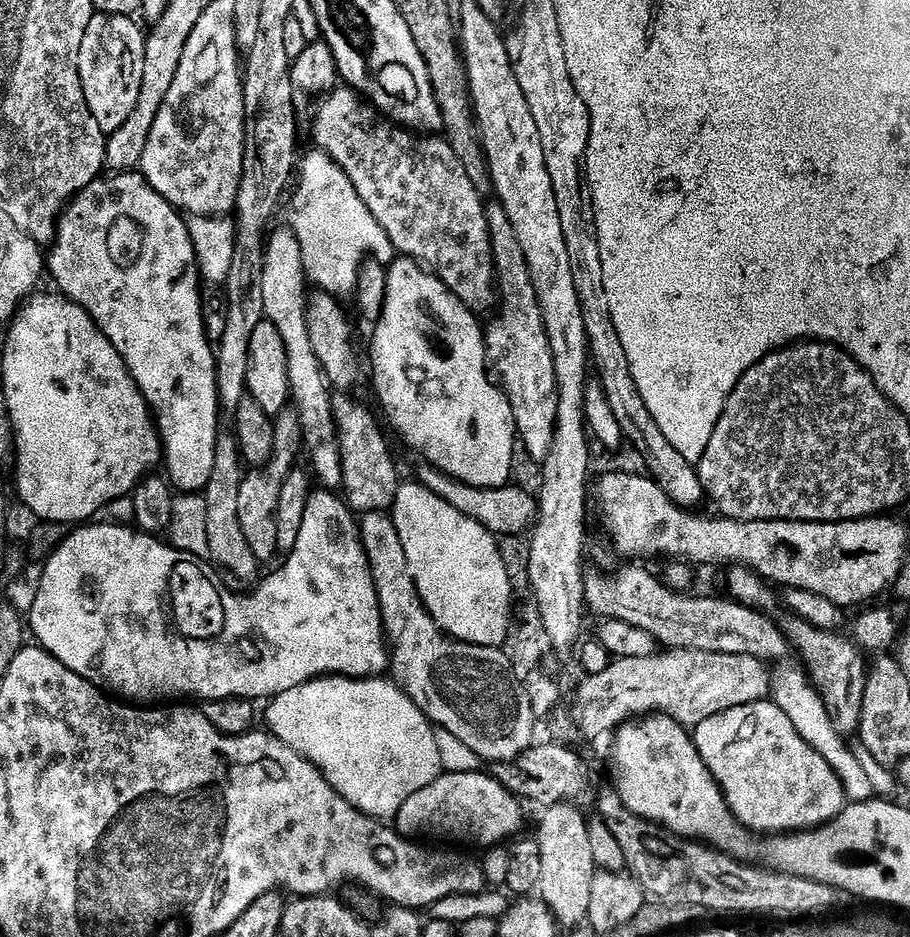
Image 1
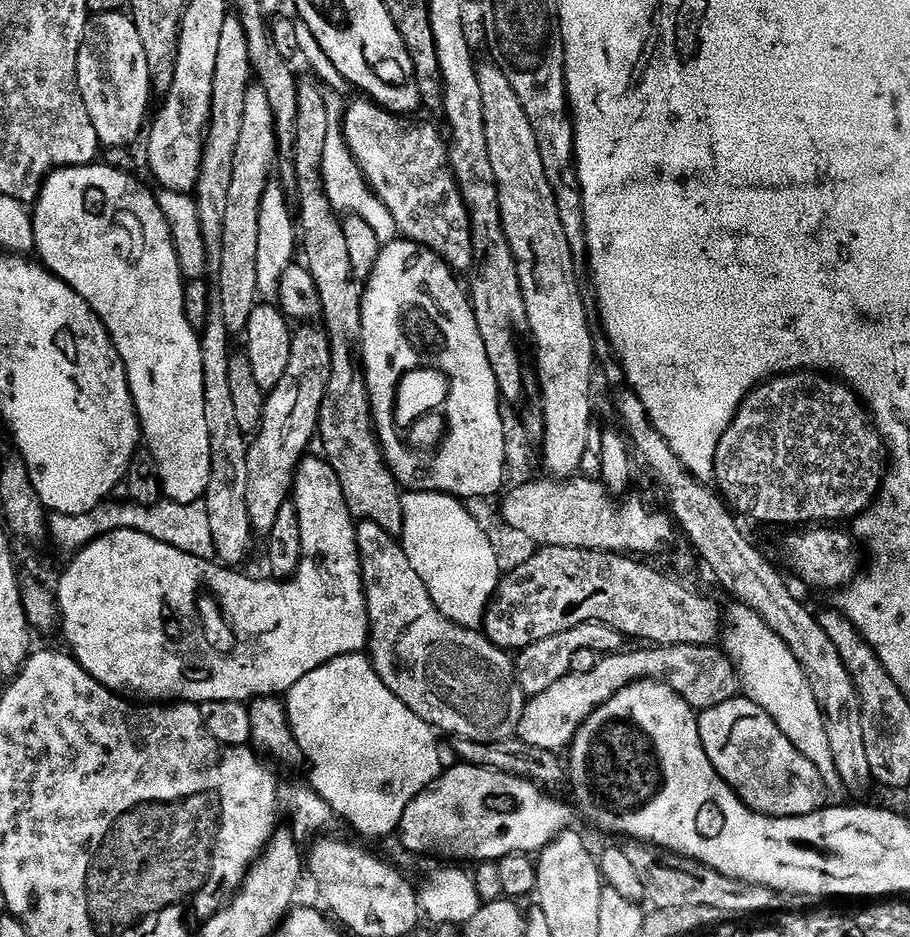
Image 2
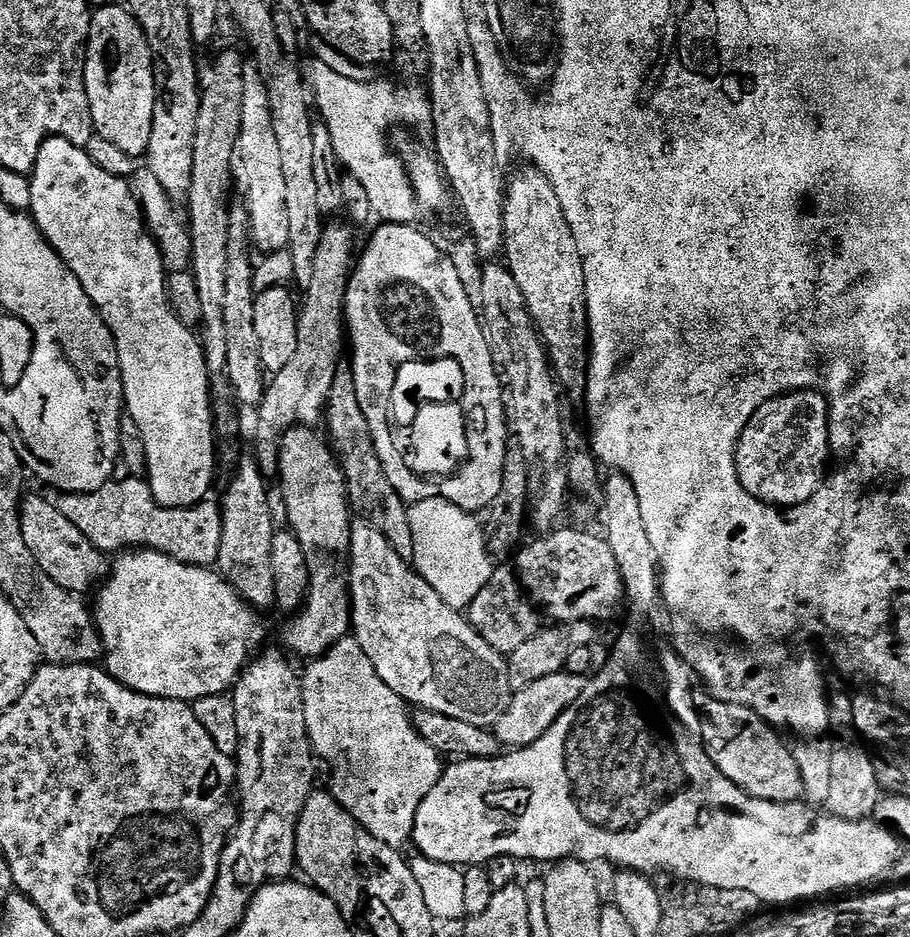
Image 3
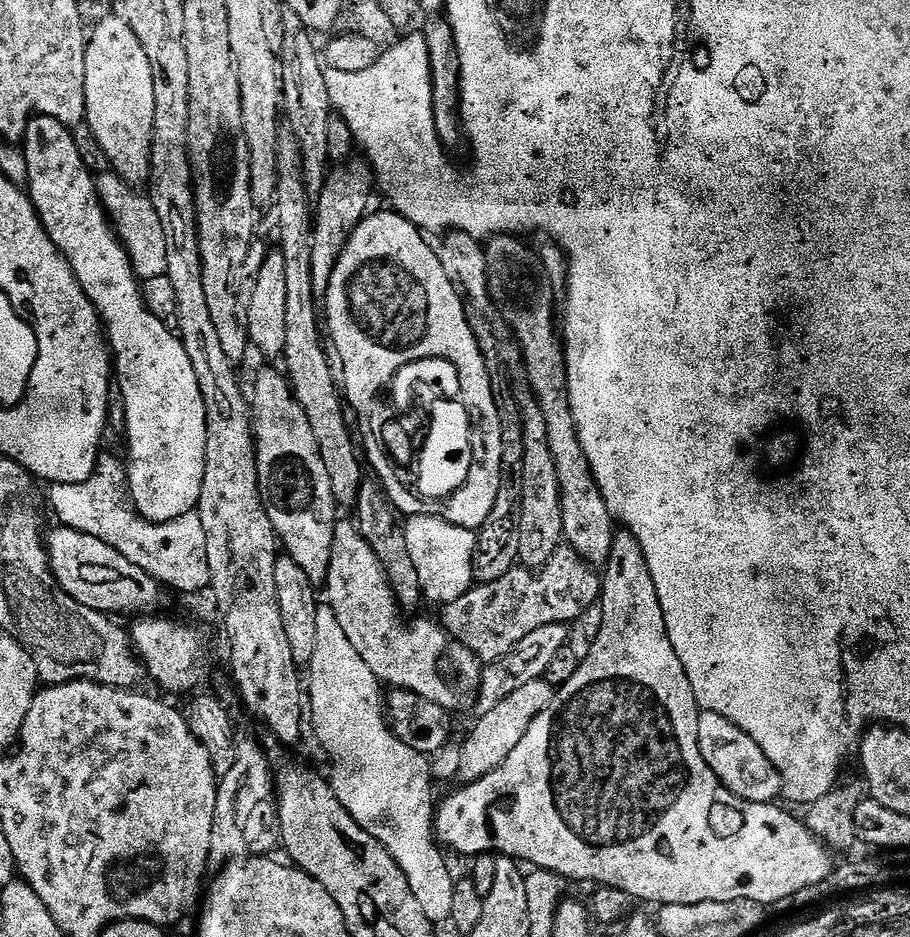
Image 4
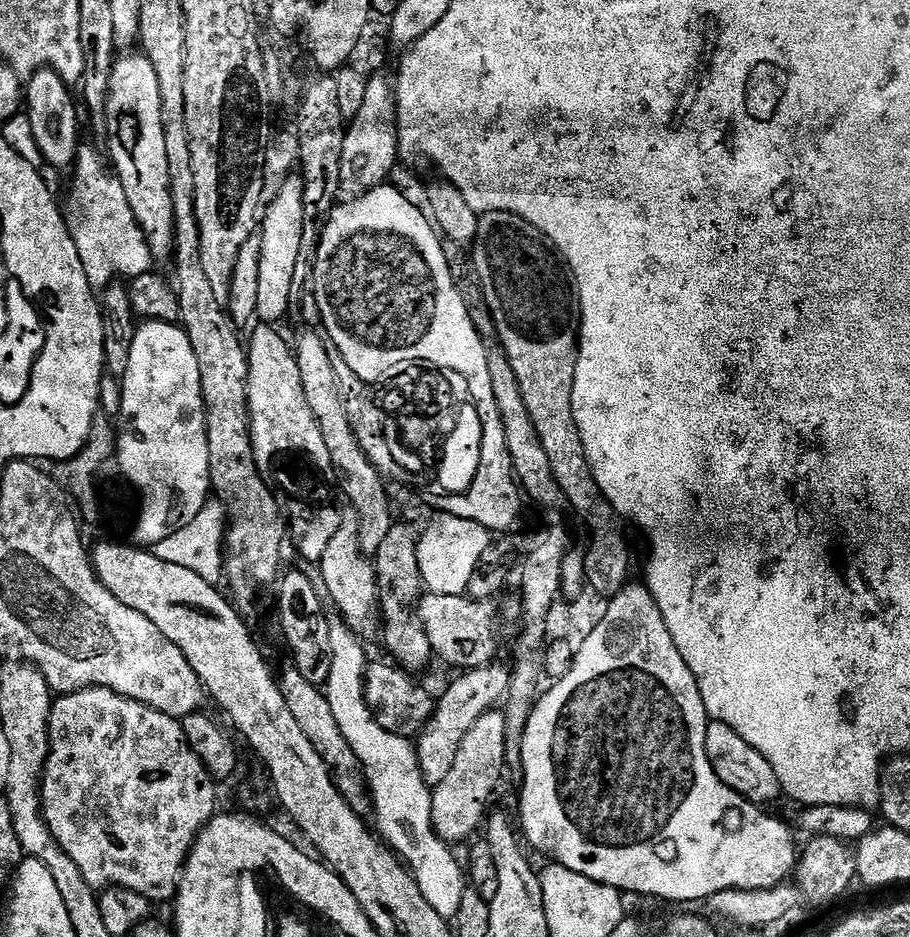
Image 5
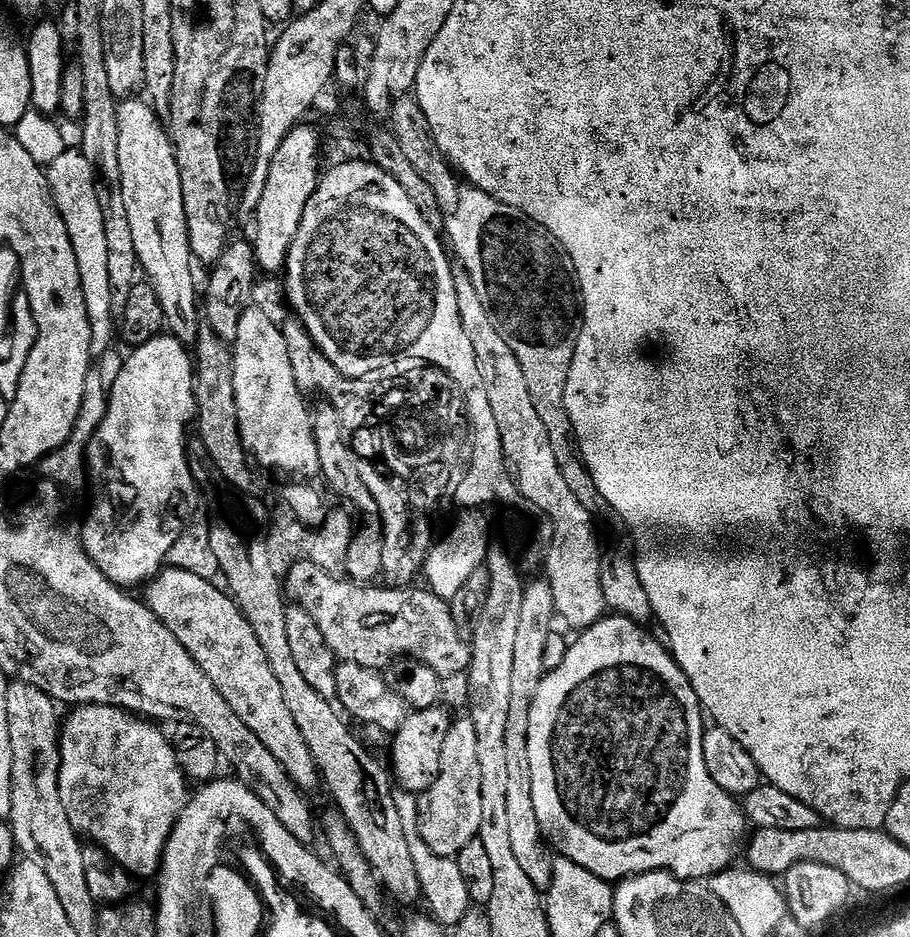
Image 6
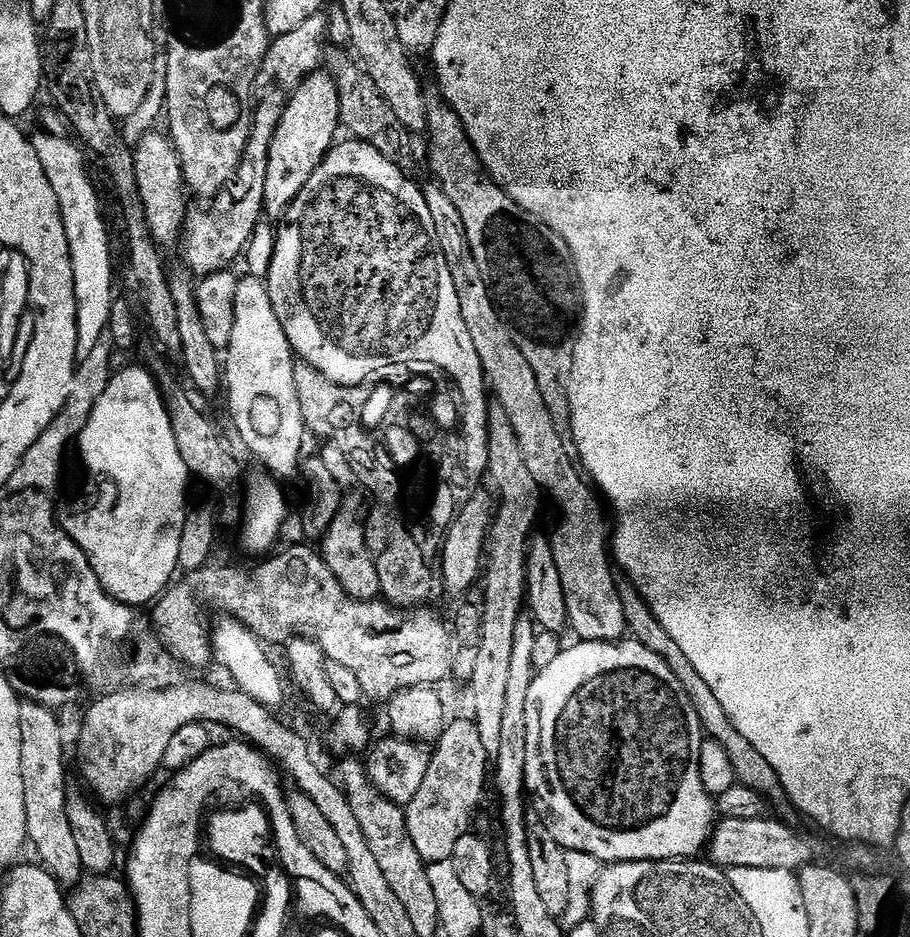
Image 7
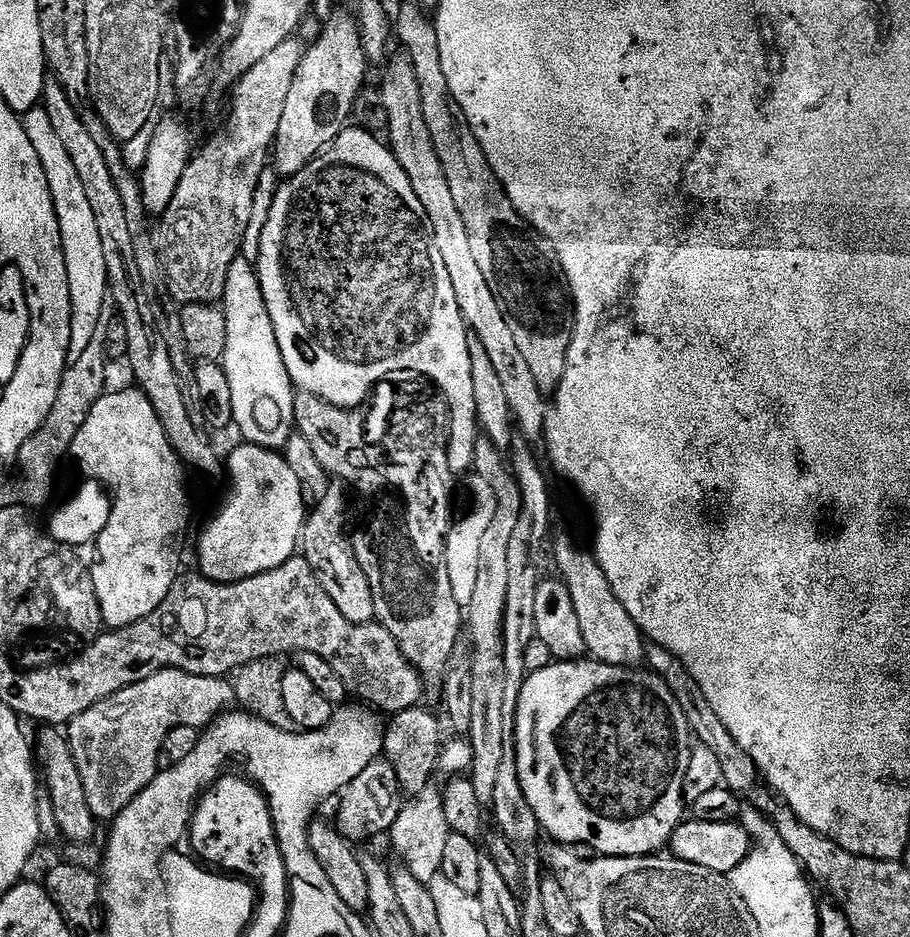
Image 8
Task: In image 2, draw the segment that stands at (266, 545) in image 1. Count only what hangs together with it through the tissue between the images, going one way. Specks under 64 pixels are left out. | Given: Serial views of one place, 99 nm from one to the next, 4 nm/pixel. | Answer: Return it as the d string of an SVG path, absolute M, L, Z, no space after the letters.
M316 326L295 329L290 350L290 366L282 374L282 382L267 393L264 402L264 421L255 433L246 458L246 510L250 510L252 531L267 538L274 530L278 510L289 503L296 468L309 451L308 443L315 441L320 426L320 407L330 382L332 355L328 332Z

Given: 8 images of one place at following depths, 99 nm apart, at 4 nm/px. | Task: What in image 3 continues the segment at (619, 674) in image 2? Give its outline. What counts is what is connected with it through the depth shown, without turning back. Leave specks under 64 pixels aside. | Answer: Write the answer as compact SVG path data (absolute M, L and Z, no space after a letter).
M568 670L555 672L541 680L534 680L523 685L524 688L501 711L495 725L494 733L501 745L515 750L525 748L527 744L538 742L558 722L560 716L579 701L584 693L586 680Z

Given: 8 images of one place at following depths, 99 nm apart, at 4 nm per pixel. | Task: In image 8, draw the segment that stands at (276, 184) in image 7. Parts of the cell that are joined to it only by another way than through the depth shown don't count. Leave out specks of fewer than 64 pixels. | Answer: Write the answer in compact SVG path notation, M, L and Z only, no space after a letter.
M334 15L325 23L318 42L307 45L298 74L294 74L274 145L274 172L277 177L298 174L339 138L353 119L356 99L366 88L364 79L368 76L368 67L370 61L364 53L360 25L356 23L355 15Z

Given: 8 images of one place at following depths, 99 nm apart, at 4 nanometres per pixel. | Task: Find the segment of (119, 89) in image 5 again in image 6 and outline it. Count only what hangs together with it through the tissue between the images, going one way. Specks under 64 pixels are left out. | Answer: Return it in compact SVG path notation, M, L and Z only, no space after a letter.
M140 98L125 99L123 103L119 105L119 108L117 110L117 116L120 119L120 121L118 122L118 161L119 161L119 165L121 166L122 197L123 197L123 201L126 202L126 209L127 209L127 213L129 214L131 233L134 234L134 248L135 250L137 250L139 267L142 269L143 275L146 277L147 283L151 284L152 289L154 290L154 294L158 294L158 302L162 302L162 312L164 314L164 322L165 322L167 331L171 333L171 335L175 336L176 339L181 340L181 342L184 343L185 346L192 346L192 345L195 345L196 339L199 338L202 331L202 308L201 308L201 305L198 303L198 296L196 300L196 276L194 273L192 273L192 264L194 265L194 257L192 255L192 247L190 246L190 238L188 237L188 223L186 222L186 206L184 205L184 199L182 198L182 178L180 177L180 167L178 166L178 162L176 161L175 147L170 139L169 133L166 131L165 125L164 125L164 128L162 125L160 125L160 120L158 117L156 117L155 110L152 109L151 106L148 105L146 101L136 100L136 99L140 99Z

